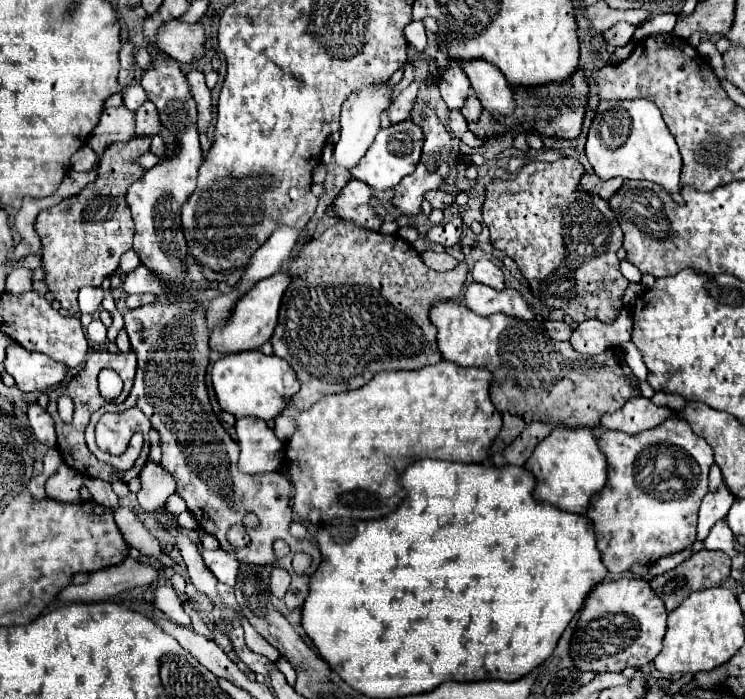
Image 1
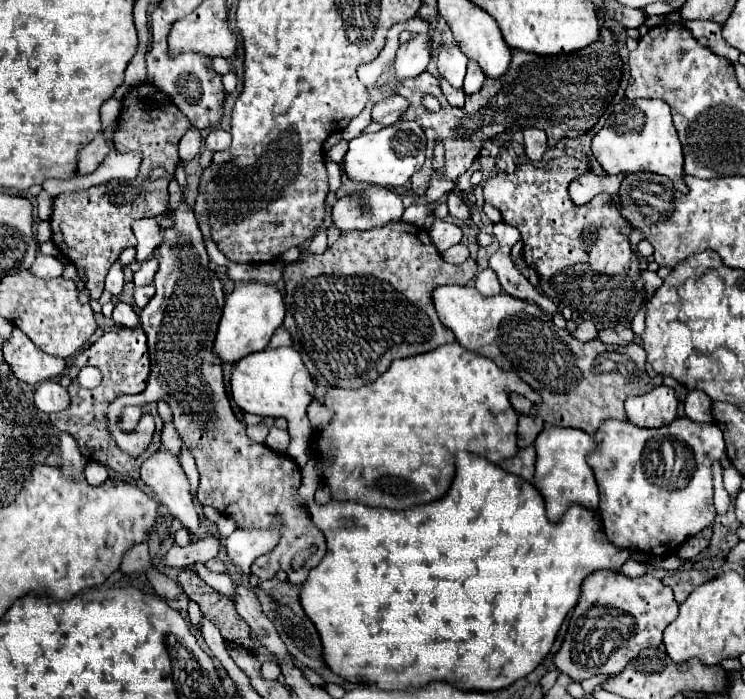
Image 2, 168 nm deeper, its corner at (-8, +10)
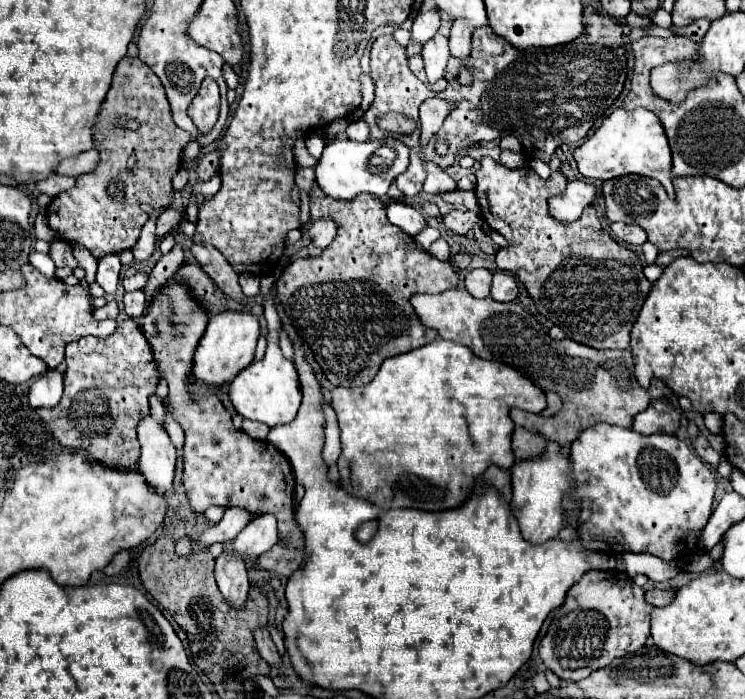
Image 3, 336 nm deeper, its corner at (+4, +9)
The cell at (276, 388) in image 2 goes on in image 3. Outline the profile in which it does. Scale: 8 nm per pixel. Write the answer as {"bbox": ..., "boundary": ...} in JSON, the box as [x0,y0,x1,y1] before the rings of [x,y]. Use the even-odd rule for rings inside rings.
{"bbox":[230,268,302,428],"boundary":[[[276,268],[272,274],[262,276],[262,288],[260,292],[264,294],[264,316],[268,322],[268,348],[262,360],[254,360],[250,366],[246,366],[242,372],[236,374],[236,378],[230,382],[230,402],[234,406],[234,410],[248,420],[256,420],[256,422],[264,422],[270,428],[272,426],[280,426],[280,424],[288,424],[296,418],[300,402],[302,402],[302,392],[300,392],[300,382],[298,382],[298,372],[294,368],[294,364],[290,360],[284,358],[282,350],[280,350],[280,326],[282,326],[274,300],[268,294],[270,288],[274,286],[274,282],[280,276],[280,268]]]}

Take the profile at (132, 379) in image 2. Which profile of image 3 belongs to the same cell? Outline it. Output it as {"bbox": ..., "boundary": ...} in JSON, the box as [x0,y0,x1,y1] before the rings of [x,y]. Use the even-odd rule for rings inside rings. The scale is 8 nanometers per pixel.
{"bbox":[40,320,156,470],"boundary":[[[126,320],[120,322],[114,334],[106,338],[98,336],[86,336],[80,340],[74,340],[66,346],[66,358],[64,358],[68,370],[64,374],[64,396],[58,406],[54,408],[40,408],[40,418],[50,426],[54,438],[74,450],[82,450],[92,460],[118,470],[130,470],[136,466],[136,460],[140,456],[140,444],[136,438],[136,426],[140,420],[148,416],[148,398],[156,390],[156,366],[152,366],[152,352],[148,350],[148,342],[144,342],[144,336],[140,334],[140,328],[136,322]]]}

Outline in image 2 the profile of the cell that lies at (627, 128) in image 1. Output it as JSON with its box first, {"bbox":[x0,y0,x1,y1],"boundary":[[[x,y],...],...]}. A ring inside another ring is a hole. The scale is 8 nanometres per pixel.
{"bbox":[592,99,684,183],"boundary":[[[624,99],[618,103],[604,127],[594,135],[592,153],[608,175],[652,171],[658,175],[668,175],[674,183],[684,177],[682,145],[672,125],[670,107],[660,99]]]}

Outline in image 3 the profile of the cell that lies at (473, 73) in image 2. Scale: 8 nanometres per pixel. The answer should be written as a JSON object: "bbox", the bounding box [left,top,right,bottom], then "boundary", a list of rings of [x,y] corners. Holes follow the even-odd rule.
{"bbox":[450,22,470,62],"boundary":[[[456,22],[450,32],[450,54],[460,58],[462,62],[470,56],[470,34],[464,22]]]}

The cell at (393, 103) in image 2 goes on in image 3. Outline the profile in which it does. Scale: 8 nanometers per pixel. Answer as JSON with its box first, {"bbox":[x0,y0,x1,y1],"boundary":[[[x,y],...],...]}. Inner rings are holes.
{"bbox":[346,118,370,142],"boundary":[[[362,118],[362,120],[352,122],[352,124],[346,128],[346,134],[348,134],[348,138],[354,138],[354,140],[358,140],[358,142],[364,142],[364,140],[368,140],[370,126],[368,126],[366,120]]]}

